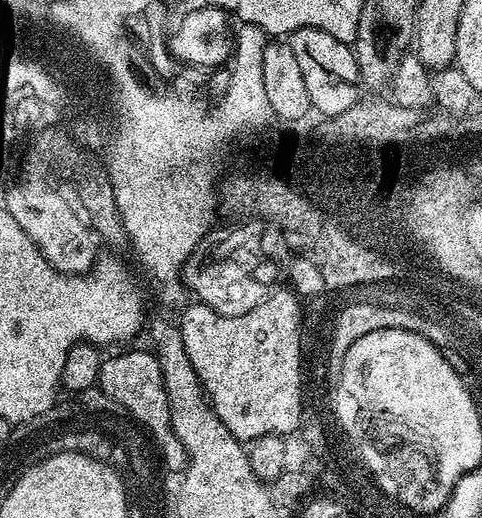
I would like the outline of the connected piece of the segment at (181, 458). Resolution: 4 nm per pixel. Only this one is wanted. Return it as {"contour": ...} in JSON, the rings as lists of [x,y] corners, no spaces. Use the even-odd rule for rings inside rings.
{"contour":[[[126,350],[123,354],[103,357],[98,373],[97,388],[118,402],[121,409],[148,435],[149,441],[156,447],[161,461],[166,461],[170,470],[182,472],[186,469],[188,452],[174,434],[170,419],[169,398],[165,392],[164,376],[154,352],[146,350]],[[147,350],[147,351],[146,351]],[[162,453],[162,454],[161,454]]]}

